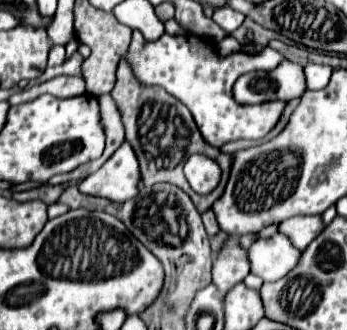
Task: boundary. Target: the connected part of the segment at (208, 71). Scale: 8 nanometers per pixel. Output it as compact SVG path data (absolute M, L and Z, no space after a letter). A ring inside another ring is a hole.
M133 30L127 60L131 62L131 68L139 82L143 82L145 86L163 86L171 96L183 102L193 114L205 142L215 148L221 148L225 142L239 138L261 140L275 126L285 106L285 102L279 100L241 106L233 98L233 82L241 74L251 70L273 70L283 60L283 56L269 46L261 54L235 52L227 58L221 58L215 46L199 36L163 34L157 42L147 42L139 30Z

